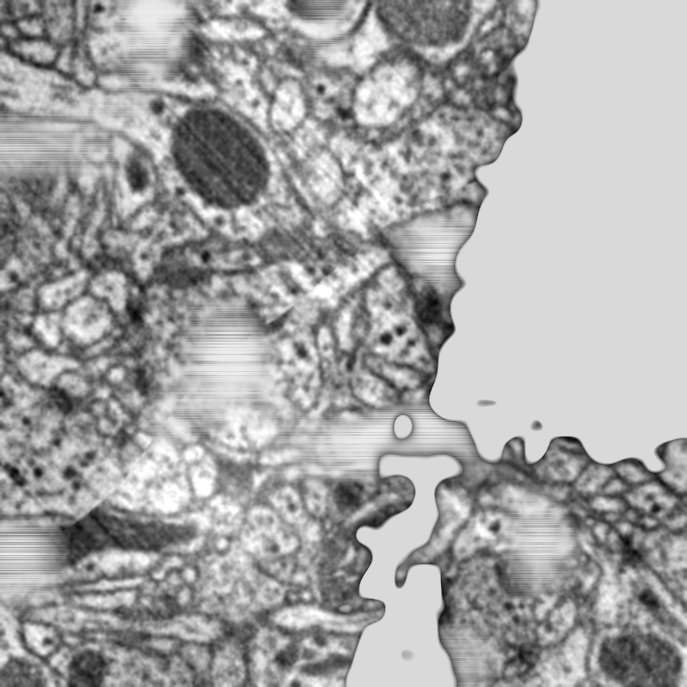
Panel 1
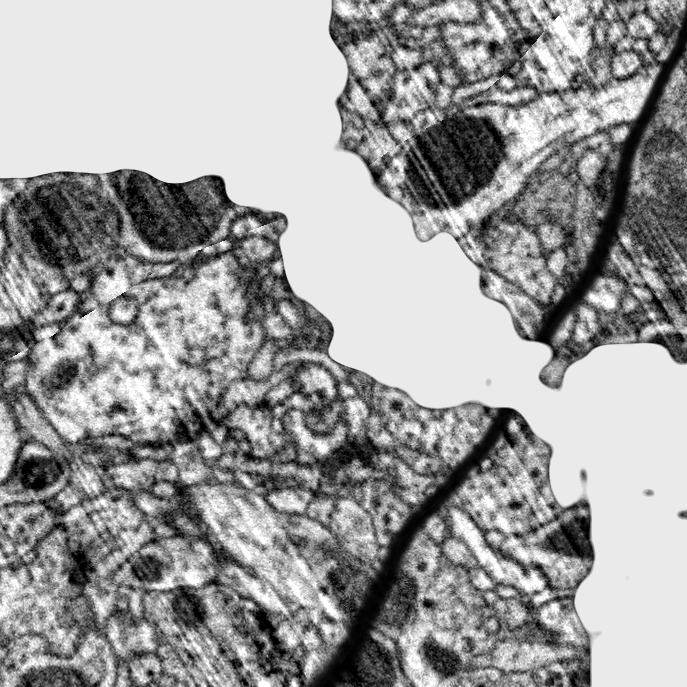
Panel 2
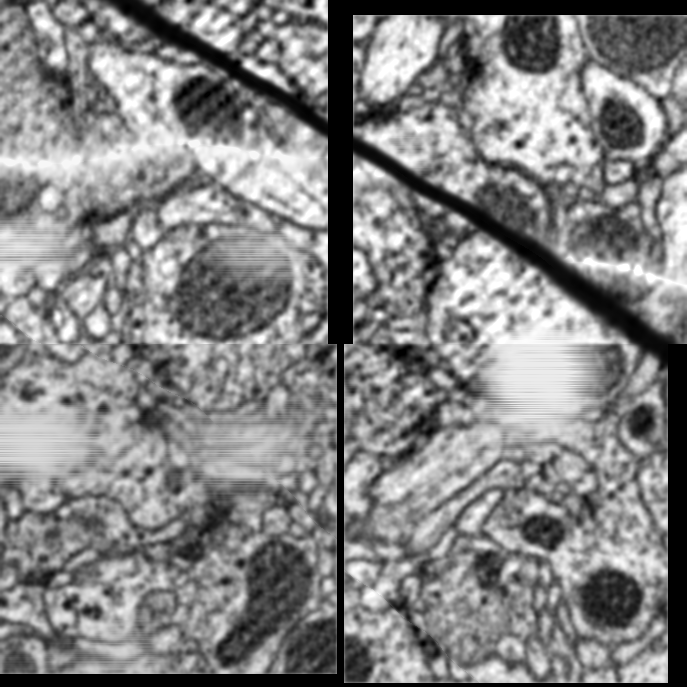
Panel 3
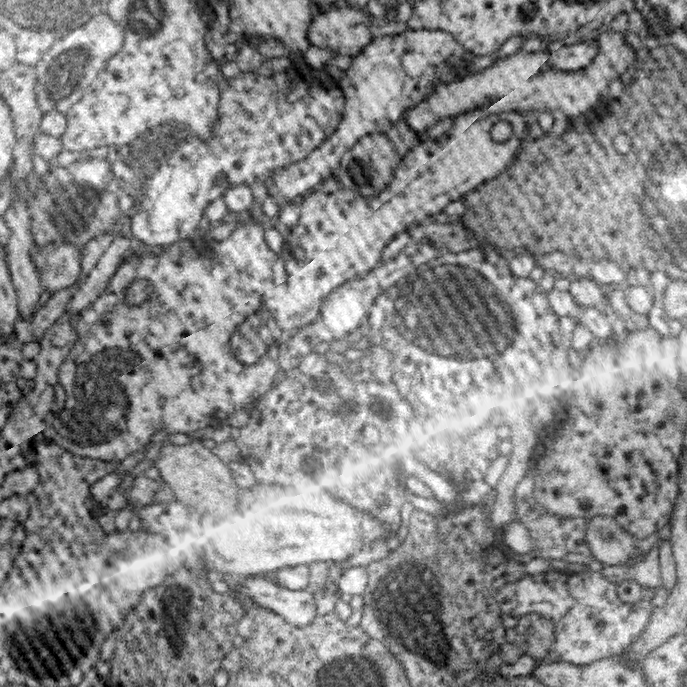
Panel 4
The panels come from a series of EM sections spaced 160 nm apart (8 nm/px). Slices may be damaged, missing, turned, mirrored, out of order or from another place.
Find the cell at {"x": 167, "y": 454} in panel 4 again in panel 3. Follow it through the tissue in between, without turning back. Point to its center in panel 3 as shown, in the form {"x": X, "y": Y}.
{"x": 454, "y": 458}

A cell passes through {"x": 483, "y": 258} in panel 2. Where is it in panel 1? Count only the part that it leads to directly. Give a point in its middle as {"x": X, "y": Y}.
{"x": 179, "y": 225}

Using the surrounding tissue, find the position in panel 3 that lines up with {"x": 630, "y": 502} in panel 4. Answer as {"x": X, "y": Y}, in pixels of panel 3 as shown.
{"x": 56, "y": 480}

